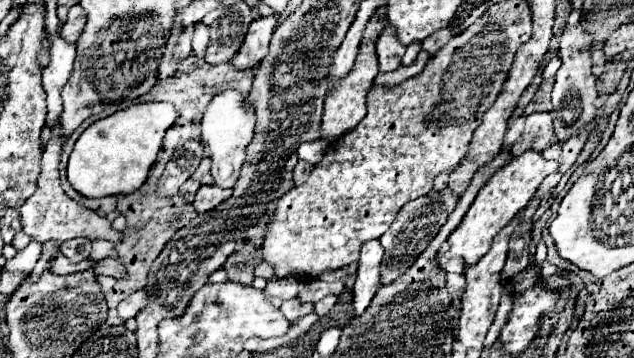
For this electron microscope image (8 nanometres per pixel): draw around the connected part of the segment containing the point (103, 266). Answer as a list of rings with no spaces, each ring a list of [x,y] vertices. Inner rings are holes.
[[[106,258],[98,261],[94,267],[95,275],[111,276],[116,280],[126,277],[125,267],[114,258]]]

